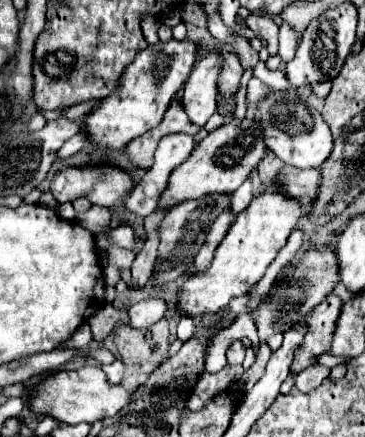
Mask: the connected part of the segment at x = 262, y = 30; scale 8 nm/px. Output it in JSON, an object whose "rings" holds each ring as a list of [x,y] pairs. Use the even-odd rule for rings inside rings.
{"rings":[[[250,16],[248,26],[254,30],[254,34],[266,40],[266,48],[270,56],[274,56],[278,52],[278,26],[270,18],[262,18],[262,16]]]}

